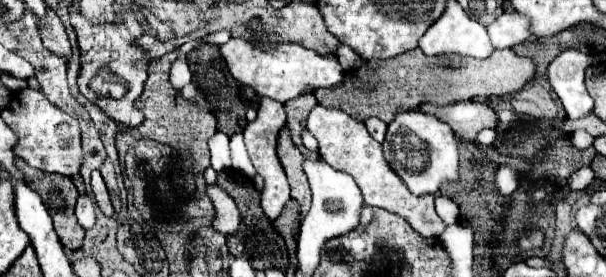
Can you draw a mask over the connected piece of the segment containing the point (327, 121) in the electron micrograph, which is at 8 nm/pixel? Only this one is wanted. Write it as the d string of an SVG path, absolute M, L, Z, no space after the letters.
M317 105L309 113L307 129L313 133L313 137L317 137L321 157L331 167L341 169L341 171L349 173L355 179L355 183L359 185L359 189L363 193L365 205L381 207L385 211L391 211L391 213L397 213L397 215L405 217L407 223L417 233L421 233L423 237L439 237L439 233L443 233L445 225L439 219L439 215L435 213L433 197L415 197L415 195L409 193L409 189L403 185L403 181L391 171L387 161L383 159L381 143L377 143L367 133L363 123L351 119L347 113L343 113L339 109L327 109L323 105Z

